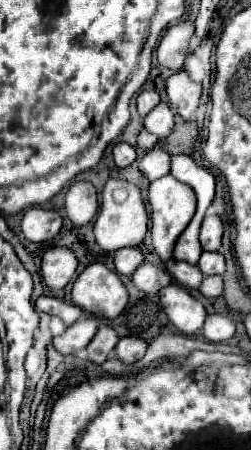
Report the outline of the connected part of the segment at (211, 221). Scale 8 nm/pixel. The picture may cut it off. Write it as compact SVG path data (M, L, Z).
M206 215L200 229L200 243L204 251L218 251L222 241L222 223L218 215Z

